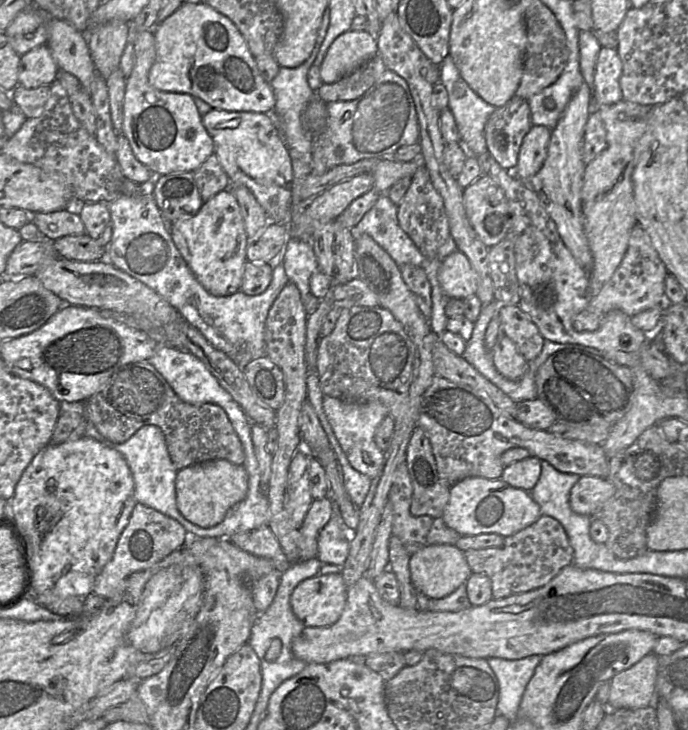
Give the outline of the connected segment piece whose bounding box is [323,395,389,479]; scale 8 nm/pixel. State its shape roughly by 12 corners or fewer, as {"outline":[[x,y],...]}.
{"outline":[[324,395],[323,409],[351,466],[371,479],[385,452],[374,435],[389,415],[377,401]]}

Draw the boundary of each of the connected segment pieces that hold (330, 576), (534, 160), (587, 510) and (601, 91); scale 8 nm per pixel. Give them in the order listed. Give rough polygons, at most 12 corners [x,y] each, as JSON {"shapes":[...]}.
{"shapes":[[[342,572],[294,588],[290,606],[305,627],[340,618],[348,587]],[[532,125],[513,171],[534,176],[547,157],[551,131]],[[581,476],[570,507],[594,516],[615,490],[607,478]],[[602,47],[592,92],[593,110],[623,100],[622,61]]]}

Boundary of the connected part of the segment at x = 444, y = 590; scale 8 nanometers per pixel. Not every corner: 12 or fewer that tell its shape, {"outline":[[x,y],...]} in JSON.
{"outline":[[427,544],[410,571],[429,598],[451,594],[472,574],[455,544]]}

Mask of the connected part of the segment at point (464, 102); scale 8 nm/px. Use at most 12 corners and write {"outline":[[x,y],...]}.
{"outline":[[449,55],[439,66],[461,143],[482,160],[485,124],[497,107],[462,78]]}

